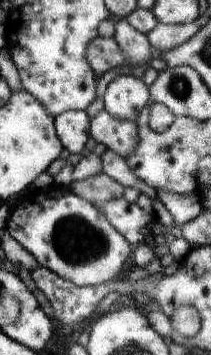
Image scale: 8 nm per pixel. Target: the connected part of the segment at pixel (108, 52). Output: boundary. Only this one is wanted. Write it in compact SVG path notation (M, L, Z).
M99 35L86 49L86 60L90 63L97 81L106 71L125 64L124 53L114 38Z

